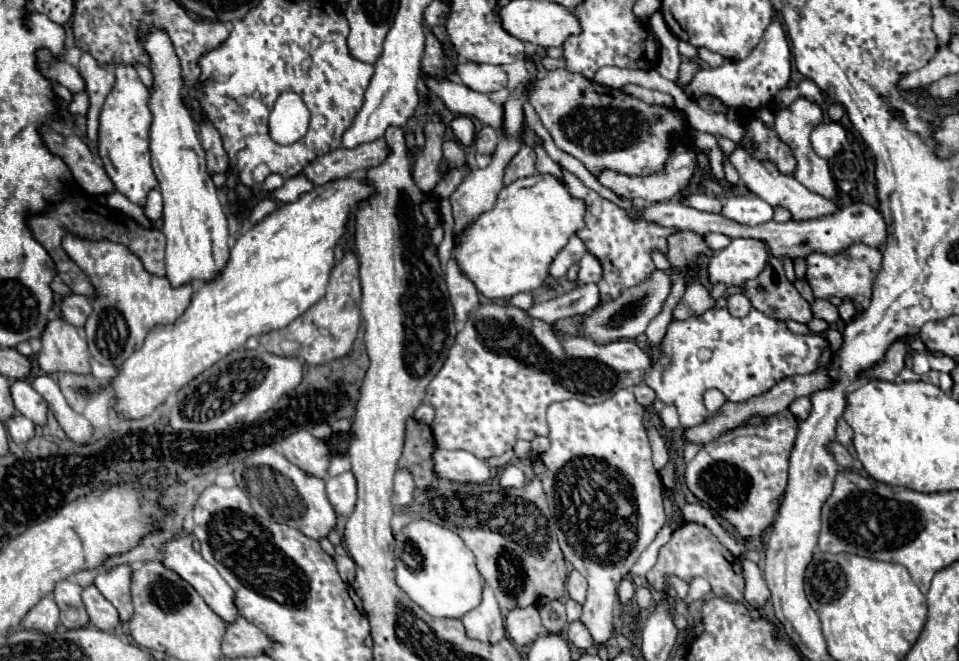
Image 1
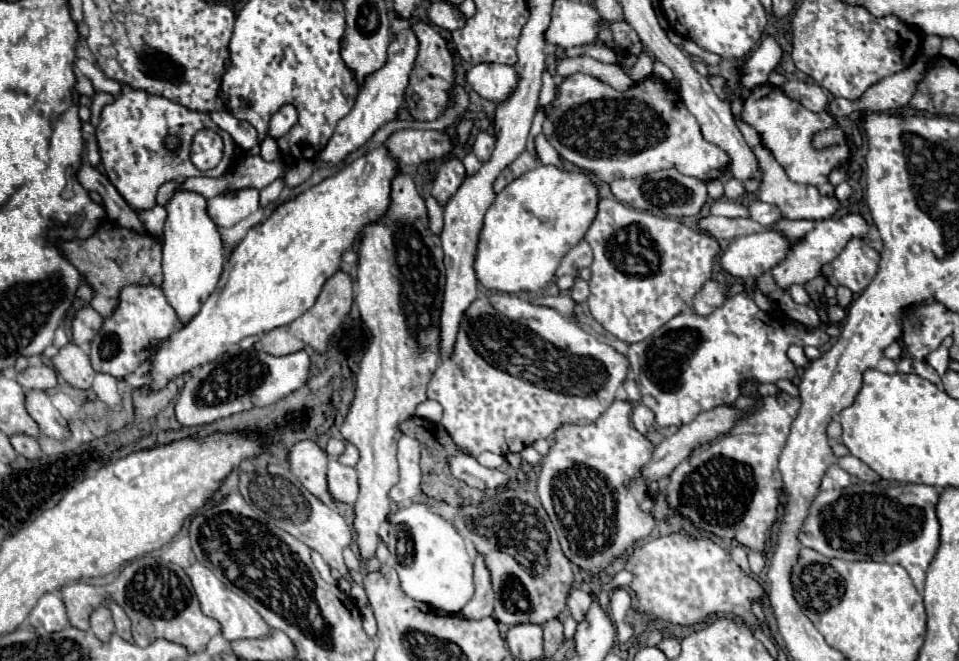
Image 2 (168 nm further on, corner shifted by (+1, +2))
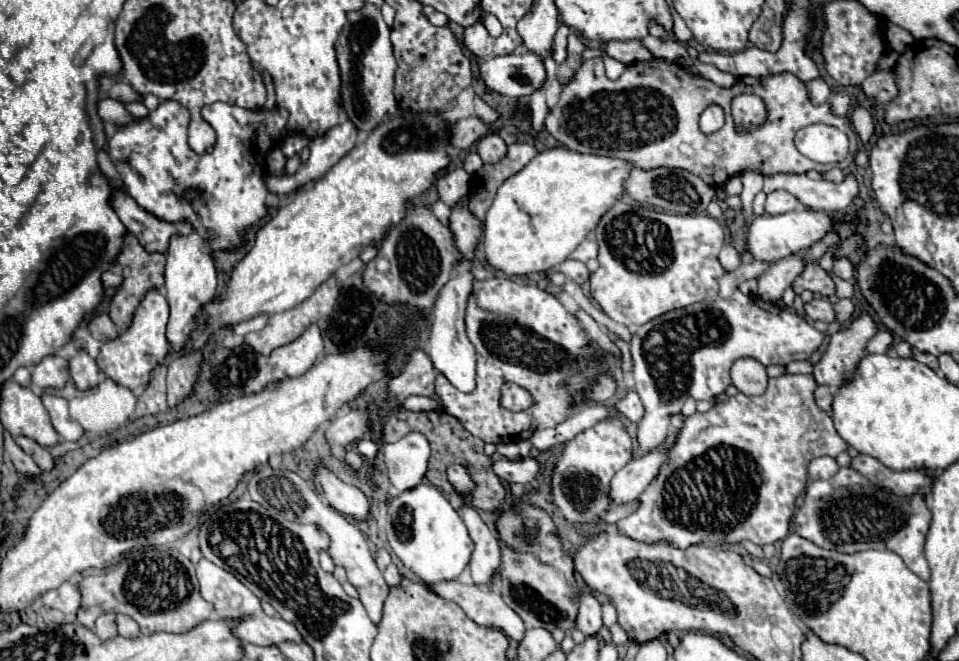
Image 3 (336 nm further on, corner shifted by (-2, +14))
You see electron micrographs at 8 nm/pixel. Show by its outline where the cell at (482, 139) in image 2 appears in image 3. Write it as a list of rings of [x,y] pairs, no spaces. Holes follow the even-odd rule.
[[[492,134],[482,138],[482,142],[478,142],[476,152],[484,164],[496,164],[506,156],[506,144],[498,134]]]

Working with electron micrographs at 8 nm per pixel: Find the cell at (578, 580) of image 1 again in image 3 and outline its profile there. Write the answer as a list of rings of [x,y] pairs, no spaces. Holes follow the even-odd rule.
[[[592,594],[580,596],[580,612],[576,628],[582,630],[586,636],[598,636],[598,632],[602,630],[602,610]]]

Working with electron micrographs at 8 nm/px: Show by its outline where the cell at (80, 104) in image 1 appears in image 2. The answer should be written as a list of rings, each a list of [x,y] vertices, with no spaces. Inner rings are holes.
[[[97,92],[93,98],[91,98],[91,124],[97,126],[99,124],[99,118],[101,118],[101,108],[105,104],[109,104],[113,100],[111,94],[105,94],[105,92]]]

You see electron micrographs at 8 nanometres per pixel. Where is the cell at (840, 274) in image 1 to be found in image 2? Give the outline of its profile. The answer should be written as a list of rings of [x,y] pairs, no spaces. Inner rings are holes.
[[[853,238],[847,246],[845,246],[845,250],[833,260],[833,262],[829,262],[829,264],[825,264],[823,268],[821,268],[821,276],[825,276],[827,278],[827,282],[831,284],[831,286],[847,286],[853,294],[859,294],[859,292],[863,292],[867,286],[869,286],[869,282],[873,280],[873,276],[875,276],[875,272],[877,272],[877,264],[879,264],[879,252],[875,252],[873,248],[869,248],[861,238]]]

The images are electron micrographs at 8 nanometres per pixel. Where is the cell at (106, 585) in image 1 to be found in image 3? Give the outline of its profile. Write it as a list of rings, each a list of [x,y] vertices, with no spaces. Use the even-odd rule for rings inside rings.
[[[118,614],[116,624],[118,624],[118,634],[120,636],[124,636],[124,638],[140,636],[140,628],[138,628],[138,624],[132,618],[126,618],[124,614]]]

